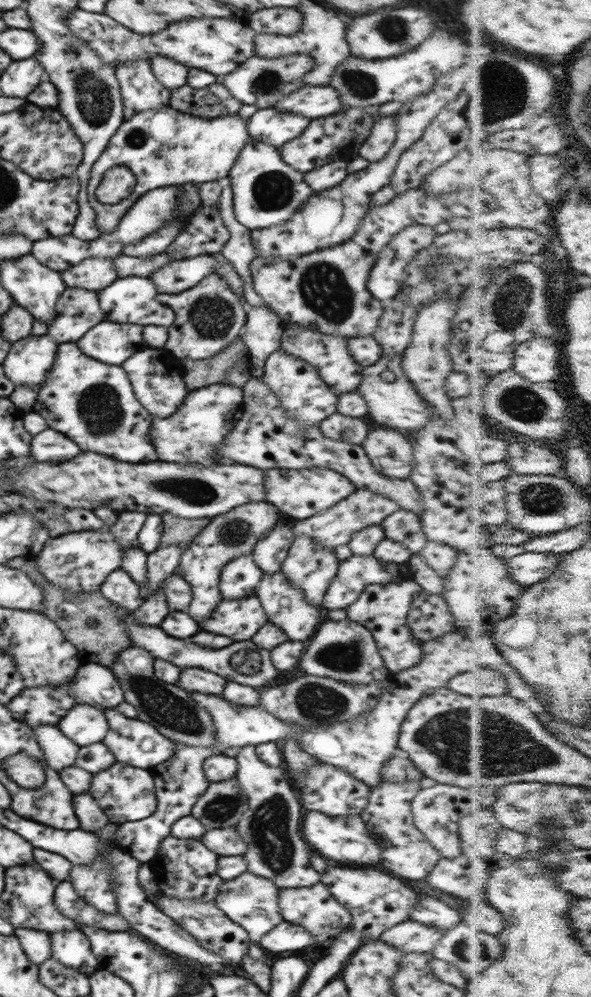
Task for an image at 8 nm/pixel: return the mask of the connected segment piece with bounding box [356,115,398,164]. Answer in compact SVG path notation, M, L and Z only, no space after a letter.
M396 115L381 117L372 126L371 135L364 140L356 154L368 160L368 163L379 162L386 156L398 134Z

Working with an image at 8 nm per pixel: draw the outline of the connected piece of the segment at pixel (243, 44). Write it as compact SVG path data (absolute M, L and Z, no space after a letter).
M82 9L70 12L66 20L70 31L82 38L82 41L86 41L90 49L94 49L104 63L110 63L114 68L132 58L152 60L152 57L168 56L188 68L204 70L220 78L222 75L234 72L243 62L255 55L256 31L229 18L188 18L188 20L172 22L168 24L168 28L152 35L136 33L106 14L94 14Z

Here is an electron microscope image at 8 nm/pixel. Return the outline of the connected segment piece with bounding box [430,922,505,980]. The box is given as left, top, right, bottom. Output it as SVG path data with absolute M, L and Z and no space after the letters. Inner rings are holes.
M462 922L445 930L436 944L430 955L458 967L466 980L492 967L505 950L498 935Z

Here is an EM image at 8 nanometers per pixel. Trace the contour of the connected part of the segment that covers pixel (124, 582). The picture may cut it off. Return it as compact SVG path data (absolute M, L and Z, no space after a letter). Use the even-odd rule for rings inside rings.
M122 568L108 574L99 589L113 604L130 612L140 608L145 601L140 585Z

